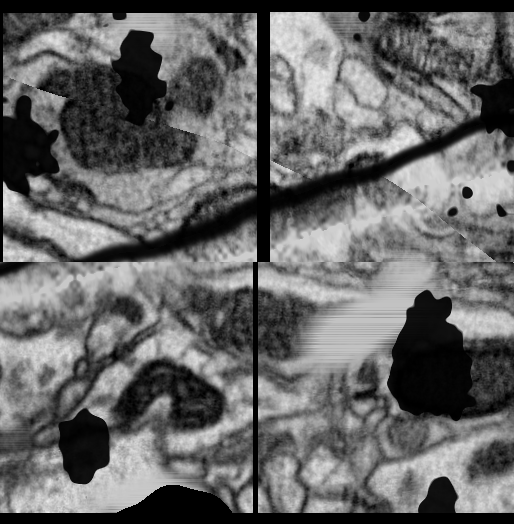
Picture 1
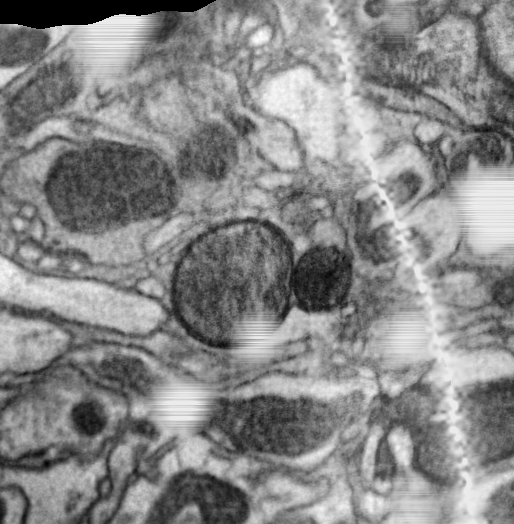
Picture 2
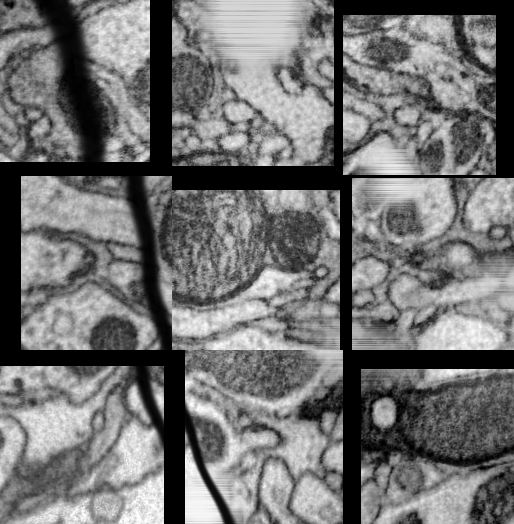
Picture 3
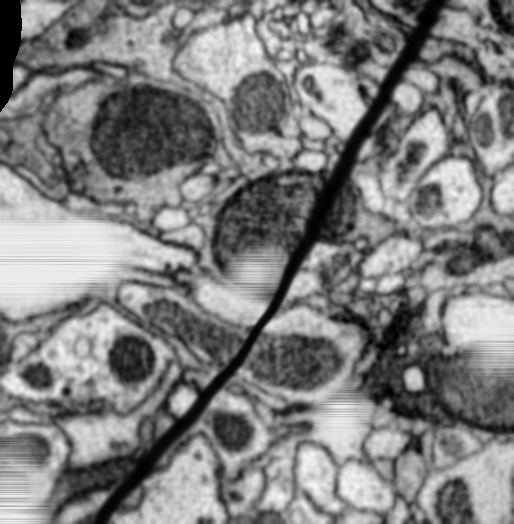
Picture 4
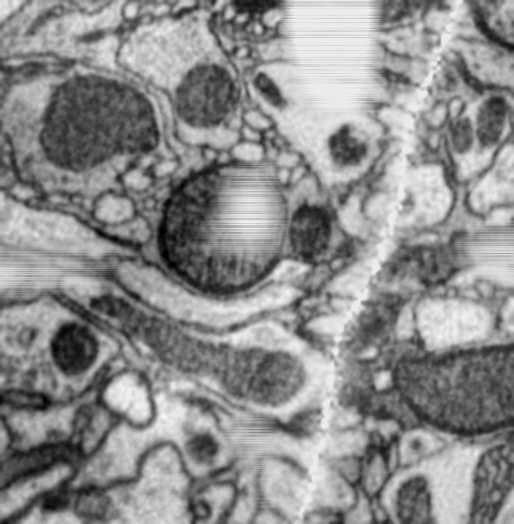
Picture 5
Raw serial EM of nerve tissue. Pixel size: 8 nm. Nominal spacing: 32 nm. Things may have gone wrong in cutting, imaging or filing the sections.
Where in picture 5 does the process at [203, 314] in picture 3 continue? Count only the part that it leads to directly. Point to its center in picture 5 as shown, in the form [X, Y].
[149, 283]

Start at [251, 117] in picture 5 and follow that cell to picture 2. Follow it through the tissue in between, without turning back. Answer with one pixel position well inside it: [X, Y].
[273, 181]

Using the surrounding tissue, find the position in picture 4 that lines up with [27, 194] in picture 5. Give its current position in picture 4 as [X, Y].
[80, 205]

